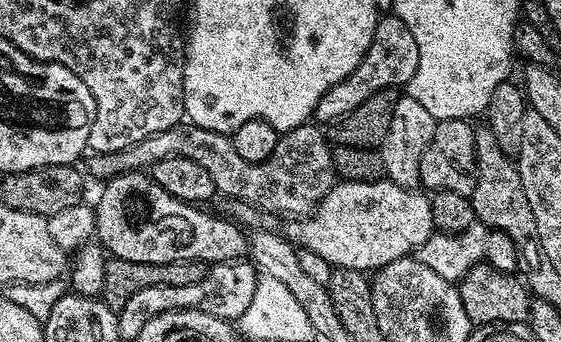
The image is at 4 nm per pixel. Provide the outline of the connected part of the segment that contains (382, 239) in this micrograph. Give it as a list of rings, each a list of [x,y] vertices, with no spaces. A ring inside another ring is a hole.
[[[387,179],[378,182],[338,181],[310,218],[294,219],[286,231],[297,246],[328,261],[333,268],[348,268],[370,273],[380,270],[388,263],[413,254],[435,232],[431,198],[419,190],[405,188]]]

